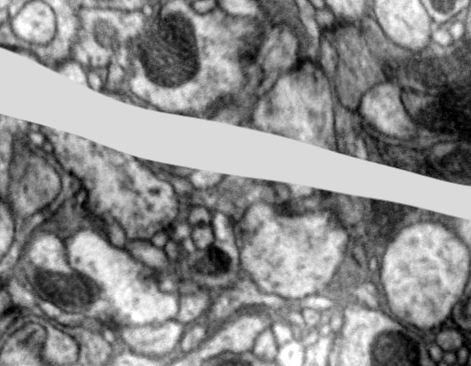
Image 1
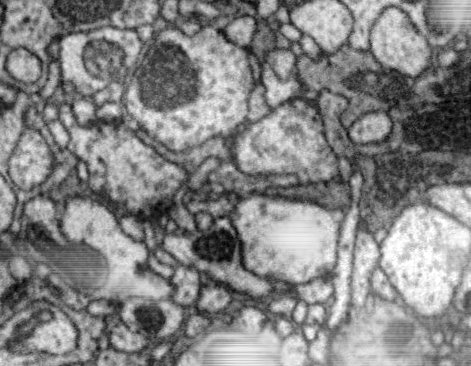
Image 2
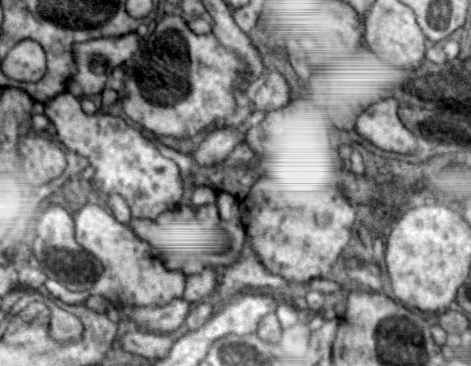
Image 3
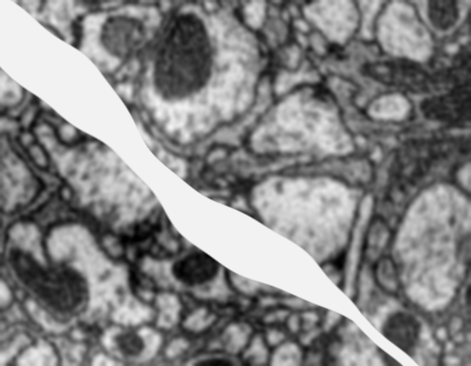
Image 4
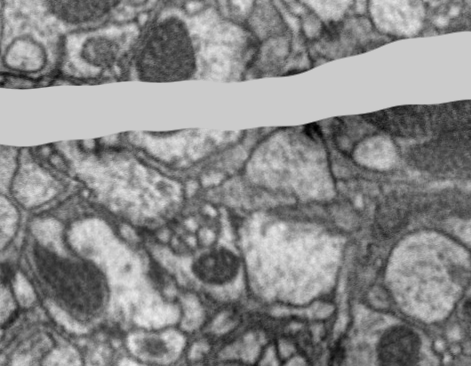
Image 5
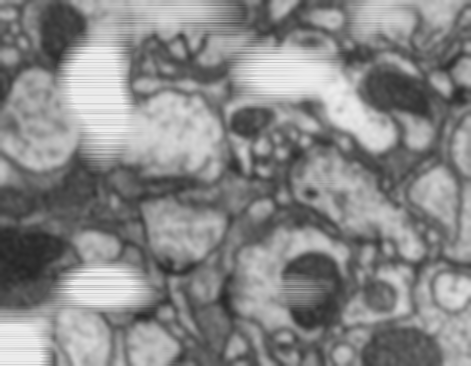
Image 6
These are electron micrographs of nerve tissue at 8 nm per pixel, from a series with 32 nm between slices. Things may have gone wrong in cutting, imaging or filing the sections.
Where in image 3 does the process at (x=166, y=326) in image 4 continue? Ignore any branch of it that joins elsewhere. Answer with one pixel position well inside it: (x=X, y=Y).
(x=198, y=288)

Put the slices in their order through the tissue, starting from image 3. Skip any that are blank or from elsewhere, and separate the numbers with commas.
3, 1, 6, 5, 4, 2

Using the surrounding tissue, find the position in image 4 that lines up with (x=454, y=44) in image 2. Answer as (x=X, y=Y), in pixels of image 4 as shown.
(x=460, y=37)

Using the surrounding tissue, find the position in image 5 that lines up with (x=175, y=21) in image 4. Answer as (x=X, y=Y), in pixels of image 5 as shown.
(x=154, y=32)

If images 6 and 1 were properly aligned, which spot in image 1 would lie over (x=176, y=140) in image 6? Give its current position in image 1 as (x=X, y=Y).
(x=286, y=252)

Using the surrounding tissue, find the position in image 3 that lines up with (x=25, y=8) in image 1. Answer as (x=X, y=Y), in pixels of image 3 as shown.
(x=15, y=49)

